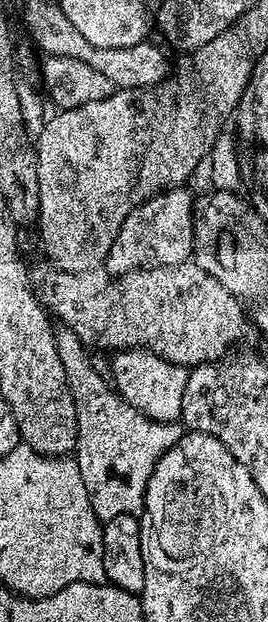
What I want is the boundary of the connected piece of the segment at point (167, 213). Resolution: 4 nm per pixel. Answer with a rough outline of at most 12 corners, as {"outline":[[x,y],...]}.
{"outline":[[182,186],[124,218],[107,273],[180,264],[193,251],[193,205]]}

